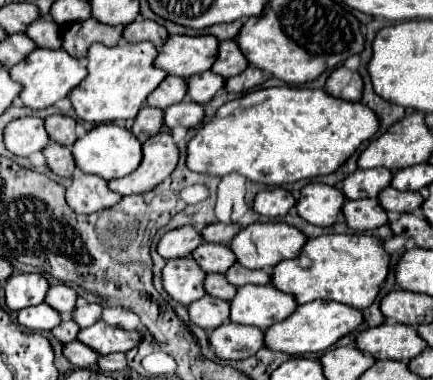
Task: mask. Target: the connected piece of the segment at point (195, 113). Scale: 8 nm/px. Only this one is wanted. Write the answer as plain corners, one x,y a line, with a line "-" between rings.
190,100
178,102
164,110
164,124
168,128
176,128
176,126
192,128
192,126
198,126
202,118
204,118
204,106

